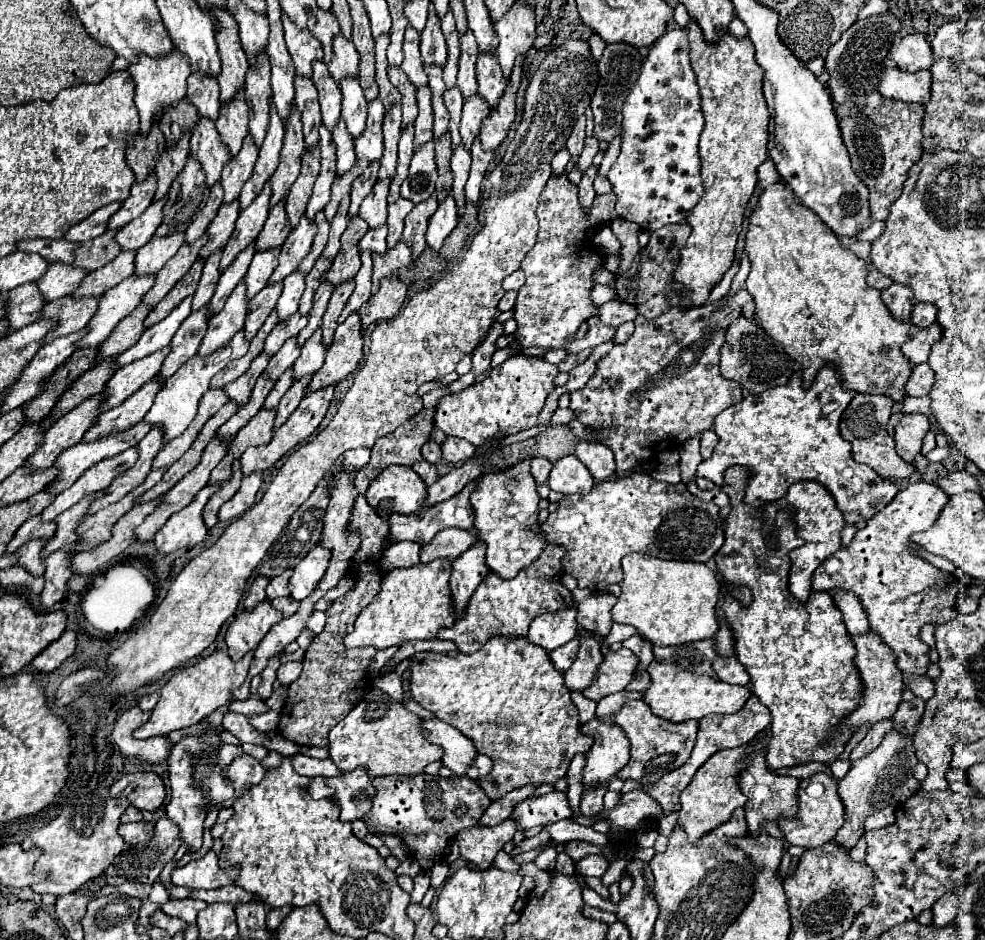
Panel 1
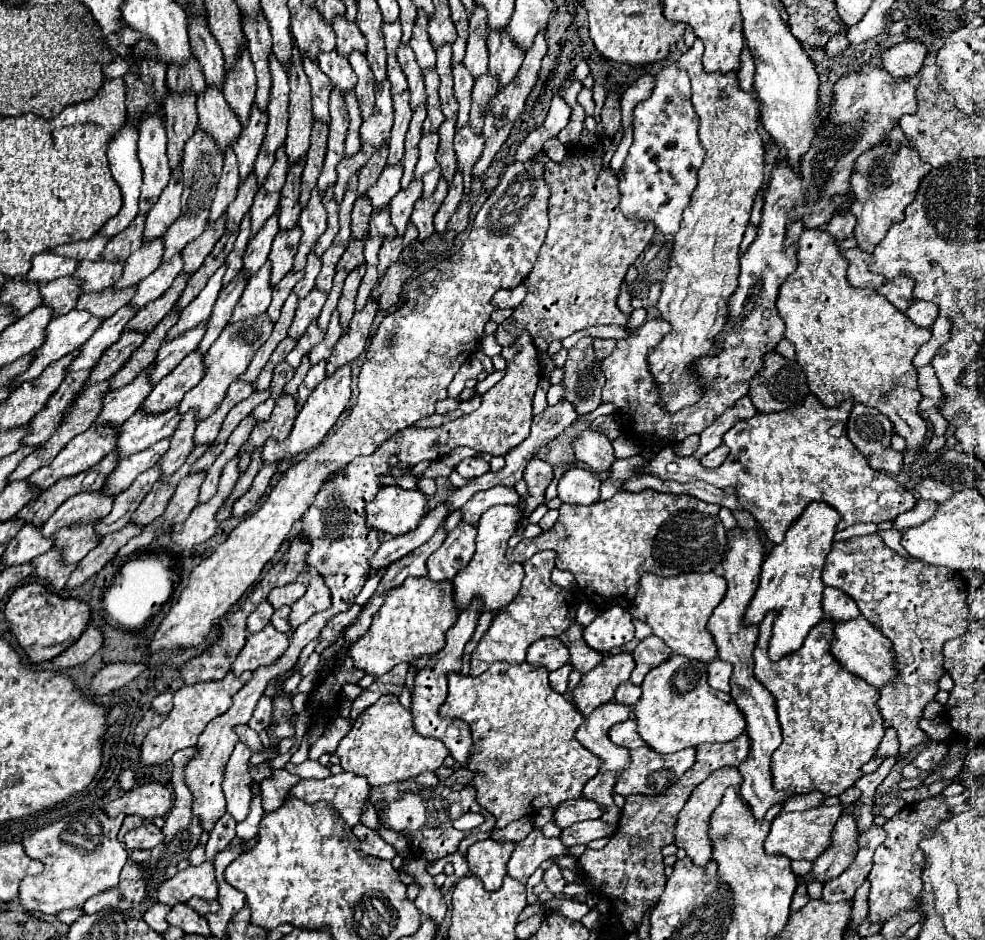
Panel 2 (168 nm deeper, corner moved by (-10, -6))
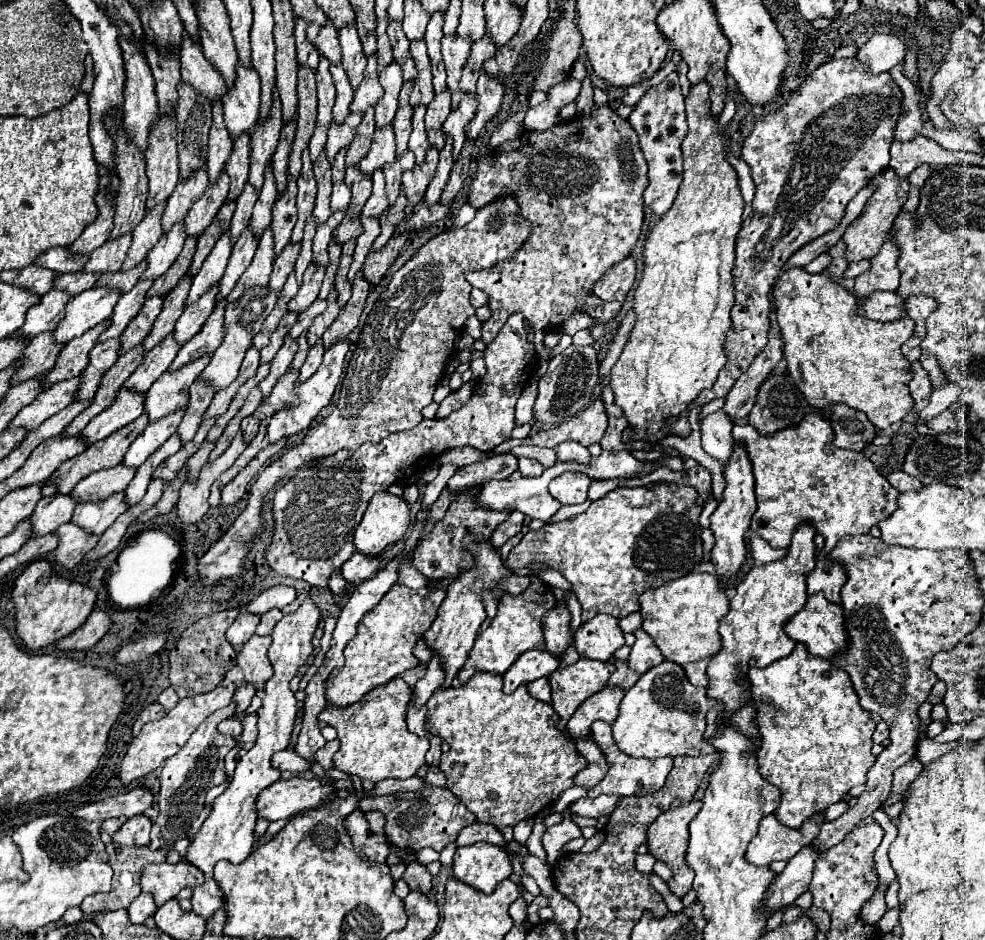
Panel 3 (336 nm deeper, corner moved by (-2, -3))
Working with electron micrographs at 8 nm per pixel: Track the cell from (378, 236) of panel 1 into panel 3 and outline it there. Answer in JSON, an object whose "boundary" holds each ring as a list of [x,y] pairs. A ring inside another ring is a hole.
{"boundary":[[[383,170],[373,172],[373,192],[369,200],[363,206],[363,216],[377,216],[381,218],[387,212],[387,196],[385,196],[385,180],[383,180]]]}

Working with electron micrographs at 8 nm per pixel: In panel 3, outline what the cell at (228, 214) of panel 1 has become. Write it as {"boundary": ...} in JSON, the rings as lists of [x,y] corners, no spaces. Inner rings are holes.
{"boundary":[[[245,132],[243,136],[239,136],[239,140],[233,142],[231,160],[227,160],[227,164],[225,164],[225,170],[231,178],[231,192],[229,192],[227,200],[235,200],[243,192],[243,186],[247,182],[247,174],[249,174],[249,138],[251,138],[251,132]]]}

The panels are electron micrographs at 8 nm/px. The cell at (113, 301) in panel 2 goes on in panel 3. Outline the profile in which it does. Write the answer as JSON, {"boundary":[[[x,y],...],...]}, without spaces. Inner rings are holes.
{"boundary":[[[145,260],[141,264],[137,264],[135,268],[127,270],[127,272],[123,272],[123,270],[109,272],[109,274],[105,274],[105,286],[107,288],[117,288],[117,290],[121,290],[121,294],[125,294],[139,282],[139,278],[143,274],[143,268],[147,268]]]}

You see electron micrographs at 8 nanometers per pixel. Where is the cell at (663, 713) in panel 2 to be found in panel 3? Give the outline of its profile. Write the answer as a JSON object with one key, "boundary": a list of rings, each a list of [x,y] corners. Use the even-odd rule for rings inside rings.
{"boundary":[[[663,660],[625,692],[625,698],[619,704],[619,716],[613,722],[613,740],[623,754],[647,760],[659,756],[677,758],[713,754],[715,748],[703,738],[707,726],[705,714],[711,706],[713,702],[707,698],[705,688],[693,686],[679,664]]]}

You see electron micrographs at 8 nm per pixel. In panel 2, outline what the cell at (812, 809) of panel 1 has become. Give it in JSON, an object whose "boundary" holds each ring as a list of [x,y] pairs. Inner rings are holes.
{"boundary":[[[833,805],[833,807],[813,807],[803,813],[781,813],[775,817],[771,825],[771,833],[765,839],[765,851],[767,853],[781,853],[787,855],[789,859],[807,859],[813,861],[817,859],[827,847],[831,847],[831,831],[843,811],[843,805]]]}

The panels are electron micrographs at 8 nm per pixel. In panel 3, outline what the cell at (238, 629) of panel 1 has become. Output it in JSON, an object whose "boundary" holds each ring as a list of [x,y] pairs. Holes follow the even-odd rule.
{"boundary":[[[253,636],[237,656],[237,664],[225,674],[223,684],[253,684],[257,692],[265,688],[265,682],[271,678],[271,664],[267,660],[267,648],[271,636]]]}

